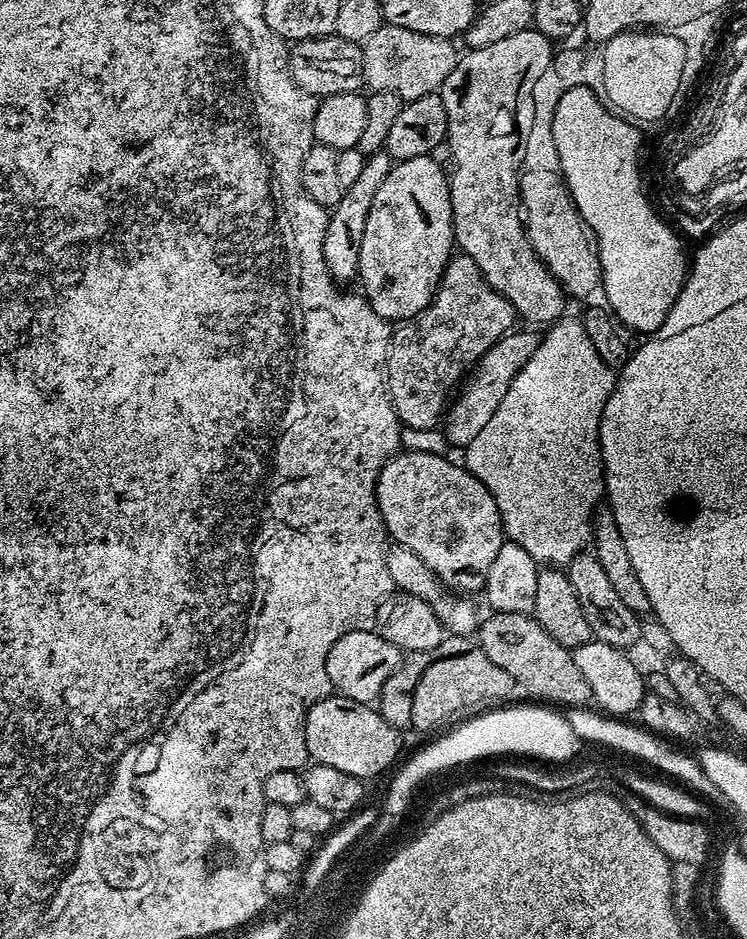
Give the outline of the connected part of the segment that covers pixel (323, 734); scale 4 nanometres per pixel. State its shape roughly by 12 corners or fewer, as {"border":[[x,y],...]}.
{"border":[[339,694],[308,708],[315,763],[376,776],[401,733],[375,707]]}

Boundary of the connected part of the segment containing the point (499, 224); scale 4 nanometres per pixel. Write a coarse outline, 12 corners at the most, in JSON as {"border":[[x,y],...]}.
{"border":[[530,27],[465,51],[440,87],[452,234],[521,321],[565,315],[520,203]]}

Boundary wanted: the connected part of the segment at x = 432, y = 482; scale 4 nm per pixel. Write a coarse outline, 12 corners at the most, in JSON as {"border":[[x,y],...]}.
{"border":[[397,451],[376,479],[387,535],[445,588],[479,593],[506,541],[486,486]]}

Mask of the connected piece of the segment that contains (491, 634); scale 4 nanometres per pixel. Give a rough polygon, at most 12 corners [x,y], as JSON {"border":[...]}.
{"border":[[493,613],[478,646],[531,699],[591,701],[569,649],[534,619]]}

